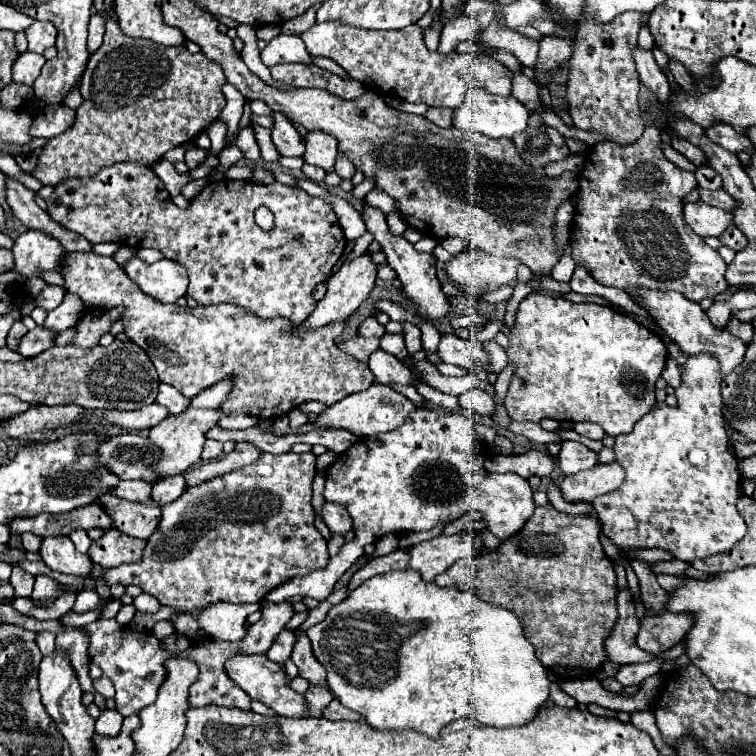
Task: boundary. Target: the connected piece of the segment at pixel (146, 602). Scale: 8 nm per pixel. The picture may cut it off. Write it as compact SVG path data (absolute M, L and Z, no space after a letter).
M139 594L139 596L133 600L133 606L135 606L139 612L157 612L157 610L159 610L157 598L153 598L153 596L149 596L149 594Z

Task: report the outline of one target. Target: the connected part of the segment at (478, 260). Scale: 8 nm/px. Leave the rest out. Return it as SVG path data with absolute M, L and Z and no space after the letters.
M475 250L475 252L471 252L471 256L469 256L469 252L453 256L453 260L447 262L447 274L459 288L465 288L475 294L485 294L485 292L493 292L505 284L511 284L517 278L519 264L521 262L517 258L497 258L487 252Z

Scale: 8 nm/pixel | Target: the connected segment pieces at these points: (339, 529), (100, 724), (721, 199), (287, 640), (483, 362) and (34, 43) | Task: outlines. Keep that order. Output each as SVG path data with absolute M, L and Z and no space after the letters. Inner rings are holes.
M325 502L321 510L321 518L327 524L327 528L339 536L347 534L353 528L349 512L343 506L337 506L337 502Z
M105 710L101 712L99 720L95 722L95 734L99 736L117 736L121 730L123 716L117 710Z
M699 190L699 200L709 204L709 206L717 206L717 208L725 208L725 210L733 210L735 208L735 200L723 192L723 190Z
M281 630L281 634L277 636L277 642L273 642L273 646L265 652L265 656L273 662L285 662L291 658L293 644L295 644L295 634L289 630Z
M443 334L437 346L437 356L447 362L447 364L455 364L461 368L471 368L471 366L479 366L489 370L489 354L483 350L483 346L479 342L473 340L463 340L455 334Z
M35 20L35 24L25 30L25 36L29 40L29 50L41 54L47 48L55 46L57 30L51 26L51 22L39 22L39 20Z

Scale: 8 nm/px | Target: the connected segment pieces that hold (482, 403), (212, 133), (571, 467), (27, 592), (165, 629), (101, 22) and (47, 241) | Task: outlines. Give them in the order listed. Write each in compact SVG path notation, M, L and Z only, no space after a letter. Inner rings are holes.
M473 388L473 390L465 392L465 394L461 394L461 396L459 396L459 402L461 402L461 406L463 406L465 410L471 408L469 412L479 414L479 416L491 416L493 410L495 410L493 398L491 398L487 392L483 392L481 388Z
M216 120L208 130L207 134L211 140L210 154L217 155L226 144L227 126L222 121Z
M563 442L561 444L557 464L563 470L563 474L575 474L581 470L589 470L589 468L597 466L597 462L599 462L597 452L589 450L587 446L583 446L579 442Z
M15 566L13 572L11 572L9 582L11 582L11 586L13 586L15 598L31 598L33 584L35 584L35 576L33 576L33 574L27 574L27 572L23 572L21 568Z
M161 620L161 622L157 622L153 628L151 628L151 634L155 636L155 638L159 638L159 640L163 640L163 638L167 638L169 634L173 634L175 630L171 628L171 624L167 624L167 620Z
M93 14L89 22L89 42L87 42L91 54L103 44L103 32L105 32L105 18Z
M27 230L15 240L13 256L15 270L23 276L21 282L25 282L37 276L37 270L59 272L65 248L49 234L41 234L41 230Z

